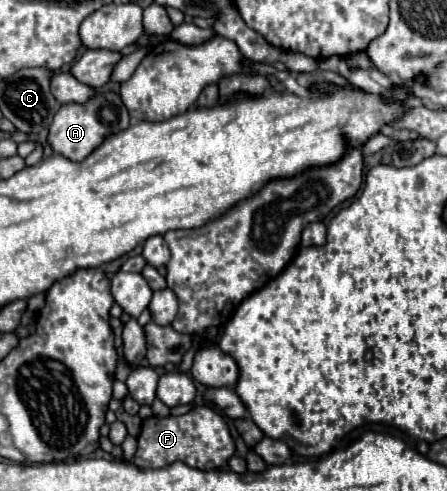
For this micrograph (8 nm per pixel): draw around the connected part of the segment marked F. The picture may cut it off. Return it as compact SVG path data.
M194 405L186 415L144 419L142 431L138 435L138 451L132 463L142 469L160 469L174 461L182 461L188 467L200 471L220 471L226 469L234 449L234 439L222 415L216 413L210 405Z

